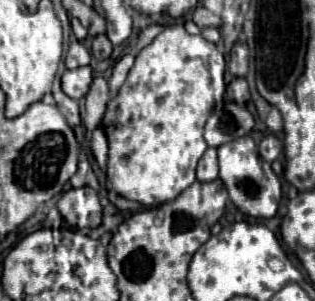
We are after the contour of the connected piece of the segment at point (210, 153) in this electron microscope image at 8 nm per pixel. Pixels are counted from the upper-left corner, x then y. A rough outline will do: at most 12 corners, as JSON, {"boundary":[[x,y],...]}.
{"boundary":[[209,147],[197,165],[199,181],[219,175],[217,149]]}

